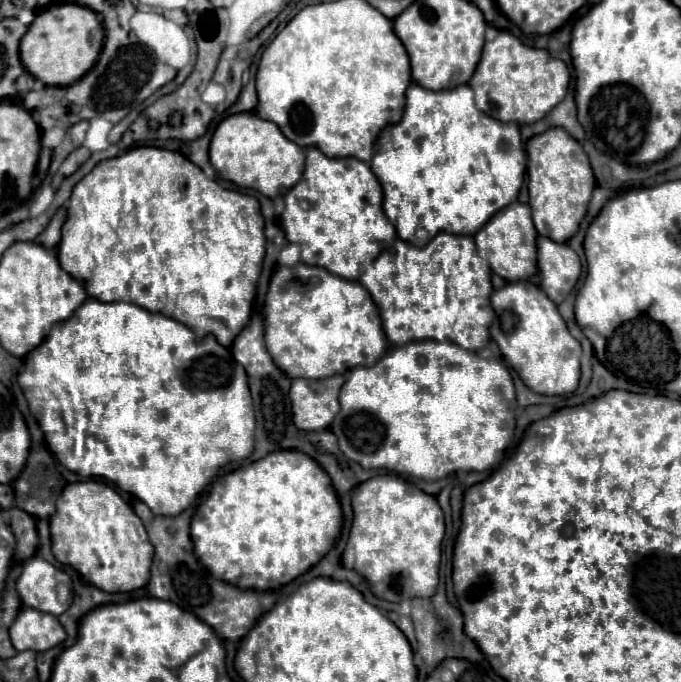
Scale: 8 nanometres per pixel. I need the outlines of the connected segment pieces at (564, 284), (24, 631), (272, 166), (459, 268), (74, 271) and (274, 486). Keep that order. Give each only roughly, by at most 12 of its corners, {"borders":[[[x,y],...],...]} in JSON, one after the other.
{"borders":[[[538,237],[544,293],[562,303],[578,283],[580,257],[568,243]],[[24,607],[10,627],[18,651],[66,639],[58,617]],[[256,113],[216,127],[210,161],[270,199],[304,173],[304,149]],[[472,235],[396,239],[360,283],[386,337],[490,339],[493,274]],[[138,147],[72,191],[58,261],[230,347],[254,197]],[[272,451],[212,483],[190,537],[242,589],[286,585],[338,539],[330,475]]]}

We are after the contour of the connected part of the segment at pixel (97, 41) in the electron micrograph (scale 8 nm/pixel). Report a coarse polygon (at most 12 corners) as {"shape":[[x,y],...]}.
{"shape":[[90,7],[36,15],[20,59],[44,85],[68,87],[98,59],[102,25]]}

